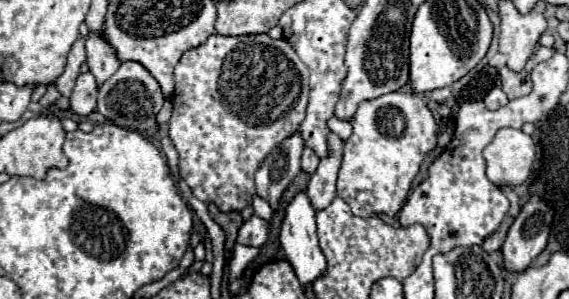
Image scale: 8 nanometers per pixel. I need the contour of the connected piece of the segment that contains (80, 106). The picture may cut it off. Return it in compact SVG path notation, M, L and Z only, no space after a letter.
M81 73L69 97L69 109L77 117L89 117L95 111L95 99L97 99L95 77L91 73Z

